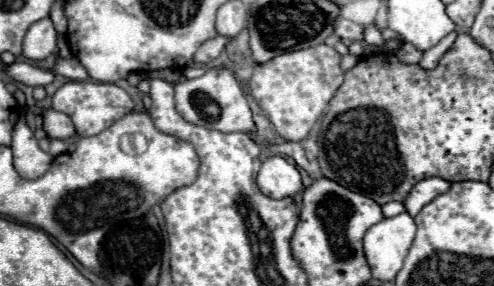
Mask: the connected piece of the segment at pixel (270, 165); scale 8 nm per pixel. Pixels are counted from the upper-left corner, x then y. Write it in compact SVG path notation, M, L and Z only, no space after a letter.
M272 156L262 162L262 168L258 172L258 188L270 198L282 200L288 196L296 196L304 190L300 172L294 164L286 162L282 156Z

